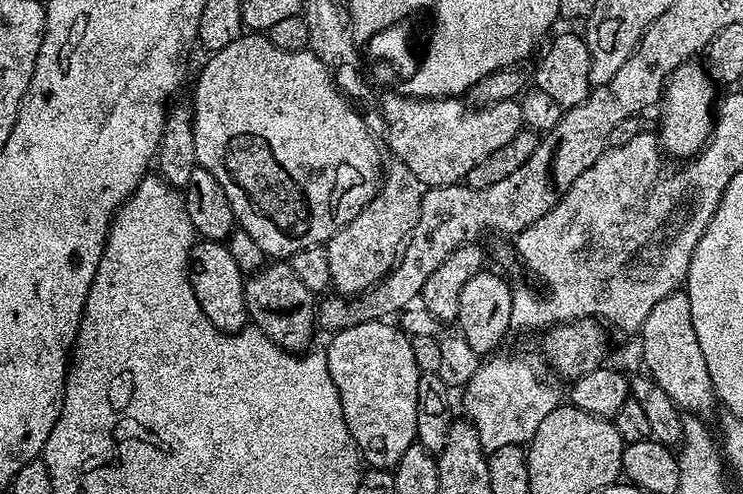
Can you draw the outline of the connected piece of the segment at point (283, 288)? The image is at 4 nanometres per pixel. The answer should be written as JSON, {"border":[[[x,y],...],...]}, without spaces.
{"border":[[[268,262],[244,281],[246,310],[249,321],[287,352],[303,353],[312,335],[318,332],[318,296],[306,290],[305,284],[294,274],[291,263]]]}

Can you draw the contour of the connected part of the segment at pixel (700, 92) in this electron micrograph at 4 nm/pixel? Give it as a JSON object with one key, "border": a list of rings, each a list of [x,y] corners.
{"border":[[[687,62],[680,64],[668,77],[664,85],[662,107],[660,112],[660,147],[669,157],[691,158],[703,148],[712,133],[714,123],[714,100],[712,104],[712,87],[714,81],[708,75],[703,63]]]}

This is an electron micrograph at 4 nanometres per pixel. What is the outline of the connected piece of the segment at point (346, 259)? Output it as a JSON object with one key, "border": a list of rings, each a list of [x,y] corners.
{"border":[[[392,162],[389,168],[387,165],[382,176],[382,183],[377,187],[376,197],[349,224],[338,229],[326,245],[330,258],[331,287],[339,295],[352,298],[359,293],[367,292],[392,271],[414,222],[418,222],[425,191],[426,185],[418,178],[418,174],[414,174],[414,170],[410,170],[405,164],[399,162]]]}

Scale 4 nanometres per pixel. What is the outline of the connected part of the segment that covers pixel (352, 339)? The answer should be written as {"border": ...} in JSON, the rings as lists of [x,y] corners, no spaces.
{"border":[[[367,320],[335,333],[331,339],[328,348],[326,347],[330,378],[334,378],[334,386],[342,402],[342,414],[346,418],[346,426],[354,438],[356,449],[360,451],[360,459],[369,469],[395,469],[402,454],[406,454],[406,450],[417,443],[418,378],[421,370],[418,362],[414,362],[411,339],[388,320]]]}

